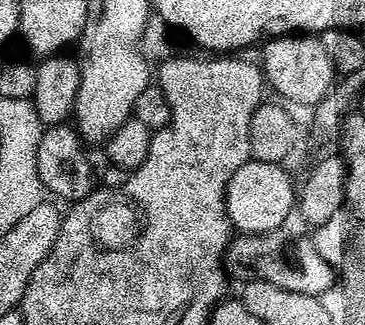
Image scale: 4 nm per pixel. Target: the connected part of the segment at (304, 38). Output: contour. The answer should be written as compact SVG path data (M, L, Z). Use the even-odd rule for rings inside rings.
M300 32L282 34L279 38L268 39L260 50L259 65L264 73L268 89L274 90L278 94L276 95L278 99L286 98L286 100L281 99L286 103L294 102L297 106L313 108L334 86L335 71L331 64L331 56L327 56L320 37Z

